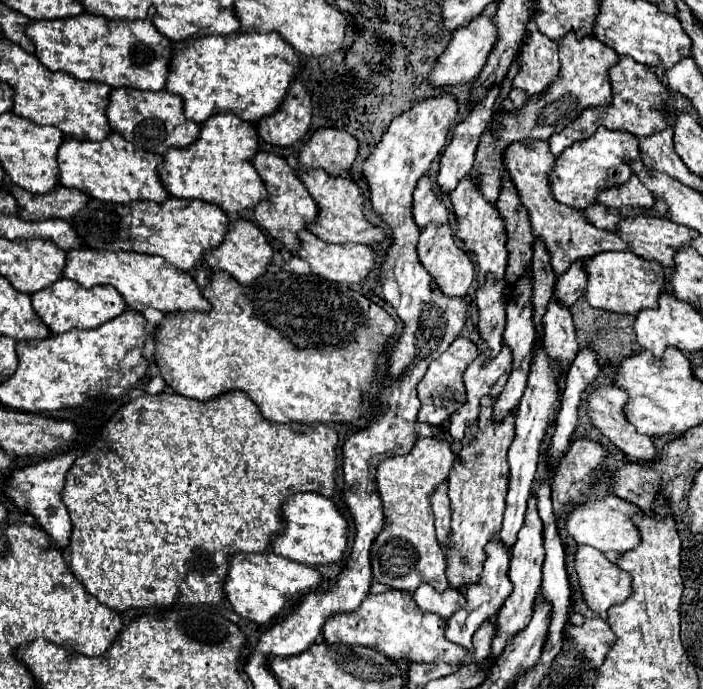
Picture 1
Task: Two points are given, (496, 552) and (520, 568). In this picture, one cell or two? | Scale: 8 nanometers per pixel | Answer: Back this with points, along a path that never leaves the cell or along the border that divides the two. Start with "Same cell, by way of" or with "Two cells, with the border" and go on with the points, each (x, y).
Two cells, with the border (495, 618), (513, 589), (513, 583), (508, 575), (511, 549)

